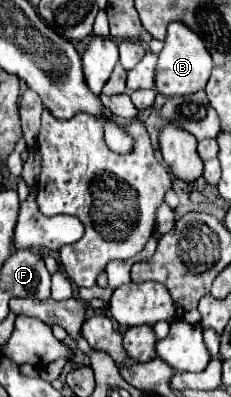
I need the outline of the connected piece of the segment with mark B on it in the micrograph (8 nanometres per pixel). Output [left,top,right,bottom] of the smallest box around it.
[156,21,212,97]

